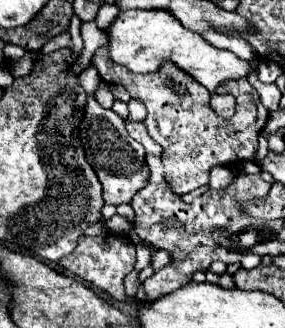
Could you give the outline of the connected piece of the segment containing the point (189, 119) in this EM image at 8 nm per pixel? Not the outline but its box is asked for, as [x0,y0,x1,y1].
[92,46,268,194]

